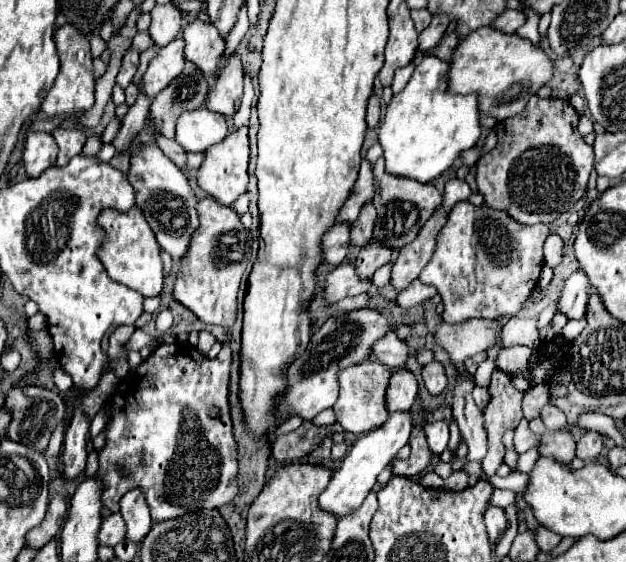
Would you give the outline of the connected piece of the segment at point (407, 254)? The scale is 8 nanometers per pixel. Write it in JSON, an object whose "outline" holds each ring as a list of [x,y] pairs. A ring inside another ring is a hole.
{"outline":[[[437,208],[423,226],[423,230],[419,232],[419,236],[399,252],[399,258],[391,268],[391,284],[397,292],[405,290],[413,280],[419,278],[419,272],[433,256],[437,234],[445,222],[447,222],[445,212]]]}

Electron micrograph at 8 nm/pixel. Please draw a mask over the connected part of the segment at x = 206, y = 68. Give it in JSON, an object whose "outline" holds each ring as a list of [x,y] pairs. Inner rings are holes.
{"outline":[[[193,18],[183,26],[183,40],[185,58],[197,64],[207,78],[217,78],[219,60],[225,50],[225,40],[217,32],[217,28],[209,22]]]}

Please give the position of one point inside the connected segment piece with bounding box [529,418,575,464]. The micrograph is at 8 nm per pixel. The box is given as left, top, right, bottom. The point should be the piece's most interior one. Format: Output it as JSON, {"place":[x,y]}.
{"place":[560,444]}

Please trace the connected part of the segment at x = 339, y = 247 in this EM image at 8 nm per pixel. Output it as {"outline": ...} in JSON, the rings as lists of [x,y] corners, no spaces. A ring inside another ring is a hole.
{"outline":[[[333,224],[321,240],[323,264],[339,266],[349,252],[349,224]]]}

